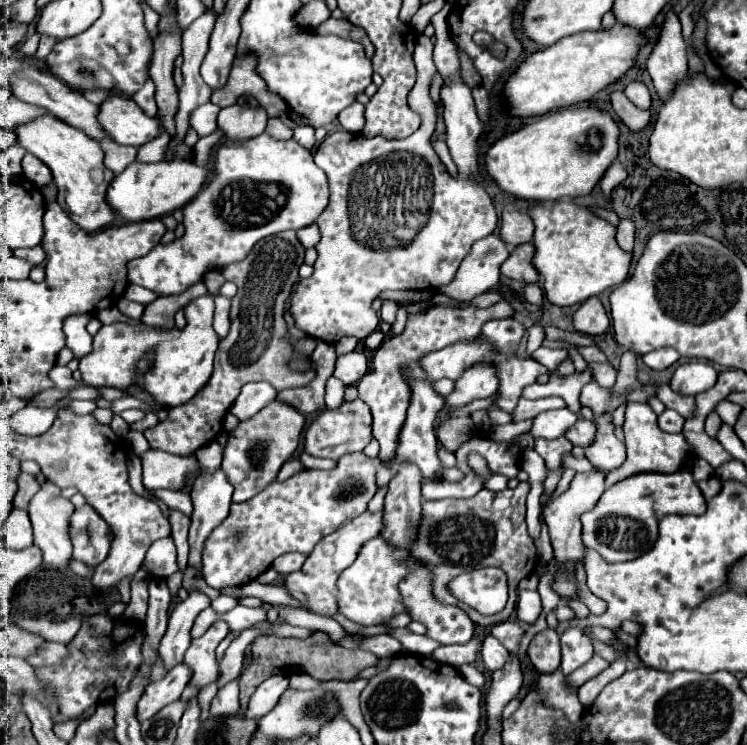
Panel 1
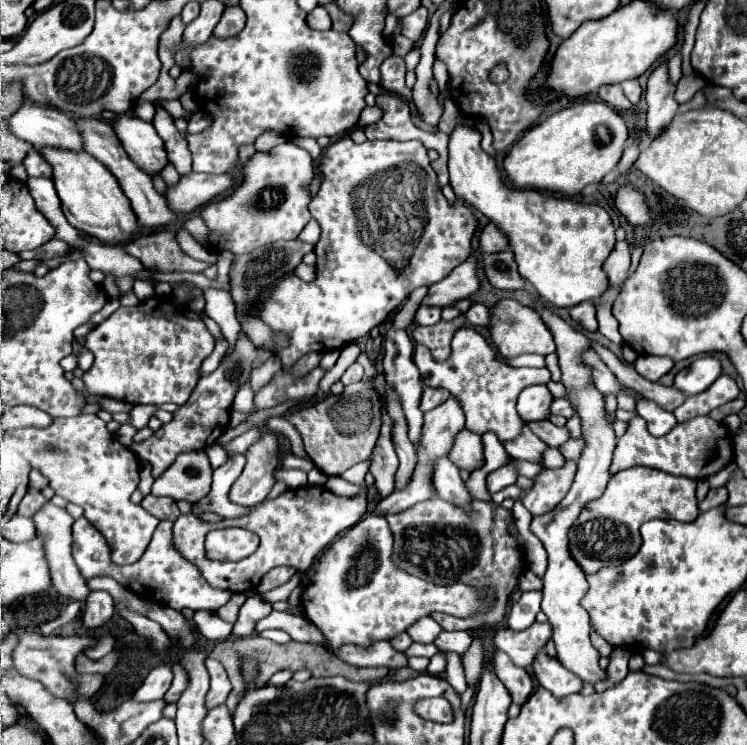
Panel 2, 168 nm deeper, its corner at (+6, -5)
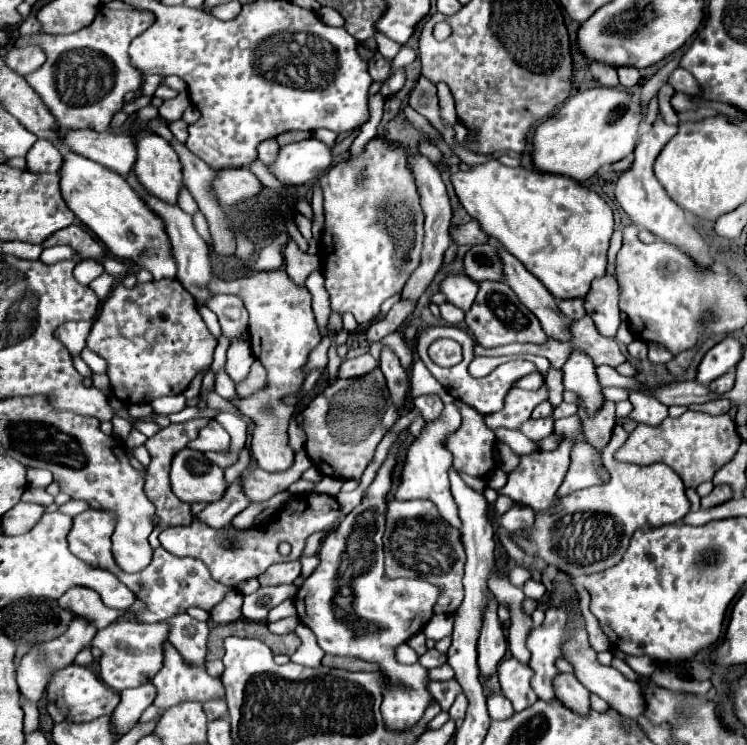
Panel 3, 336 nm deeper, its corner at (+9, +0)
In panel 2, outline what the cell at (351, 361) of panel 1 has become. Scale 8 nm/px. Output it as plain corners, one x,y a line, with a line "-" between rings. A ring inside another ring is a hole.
351,364
347,370
345,370
345,374
341,376
341,382
345,384
345,386
349,386
349,384
353,384
353,382
361,382
361,378
363,378
363,366
361,364

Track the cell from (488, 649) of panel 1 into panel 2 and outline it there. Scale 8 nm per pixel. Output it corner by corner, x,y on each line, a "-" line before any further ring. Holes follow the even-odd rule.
501,650
491,652
491,670
505,684
505,688
511,692
511,696
515,696
515,704
523,704
529,698
529,694
533,692
533,680
527,674
527,670
517,668
505,652
501,652

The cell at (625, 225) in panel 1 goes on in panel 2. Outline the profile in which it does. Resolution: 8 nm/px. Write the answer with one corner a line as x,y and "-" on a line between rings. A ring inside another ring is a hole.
623,240
623,242
617,242
611,256
607,258
605,262
605,272
609,276
609,284
615,286
615,284
623,284
625,278
627,278
627,270
629,270
629,264
631,264
631,258
629,258
629,244

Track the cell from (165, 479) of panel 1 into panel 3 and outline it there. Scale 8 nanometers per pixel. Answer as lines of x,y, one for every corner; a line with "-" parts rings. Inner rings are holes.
182,449
174,461
172,461
172,471
170,471
170,481
172,481
172,491
176,497
180,497
186,503
214,503
222,499
226,493
226,479
224,479
224,469
218,465
212,465
204,453
192,451
192,449
-
208,465
208,471
198,473
196,467

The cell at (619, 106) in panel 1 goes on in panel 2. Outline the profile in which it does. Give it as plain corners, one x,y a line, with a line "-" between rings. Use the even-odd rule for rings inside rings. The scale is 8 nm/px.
619,84
601,86
601,88
599,88
599,96
601,96
601,100
603,100
605,104
609,104
609,106
613,106
613,108
617,108
617,110
631,110
631,108
633,108
633,104
625,98
625,94
623,94
623,90
621,90

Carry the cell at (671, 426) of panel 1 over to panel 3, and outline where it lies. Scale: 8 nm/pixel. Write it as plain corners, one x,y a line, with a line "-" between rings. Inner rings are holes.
630,391
630,403
632,403
632,413
624,419
620,419
620,425
626,421
636,421
636,423
646,423
646,425
658,425
668,417
668,407
660,403
654,395
644,393
644,391

